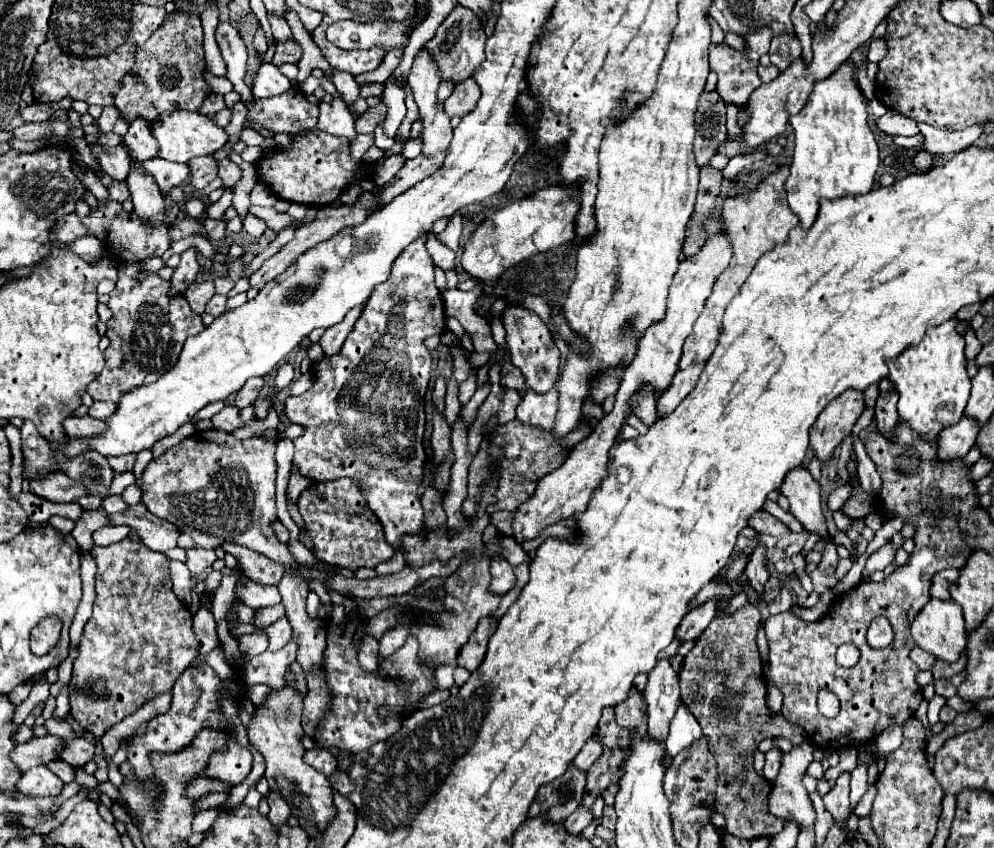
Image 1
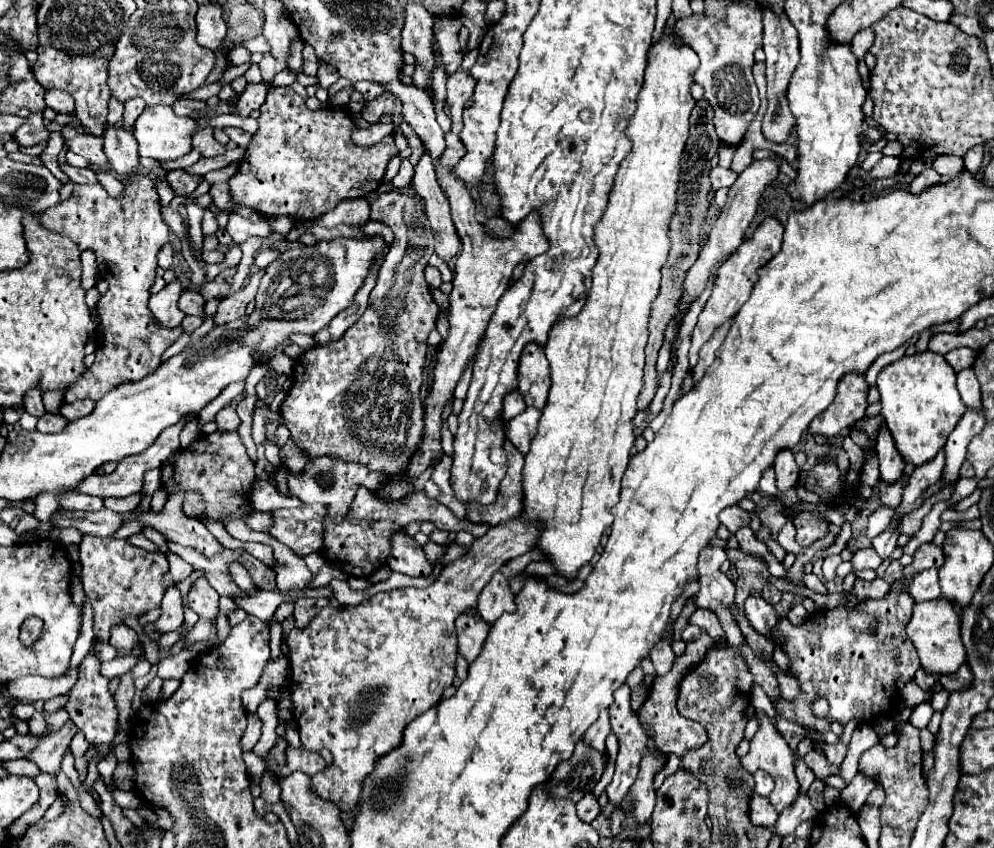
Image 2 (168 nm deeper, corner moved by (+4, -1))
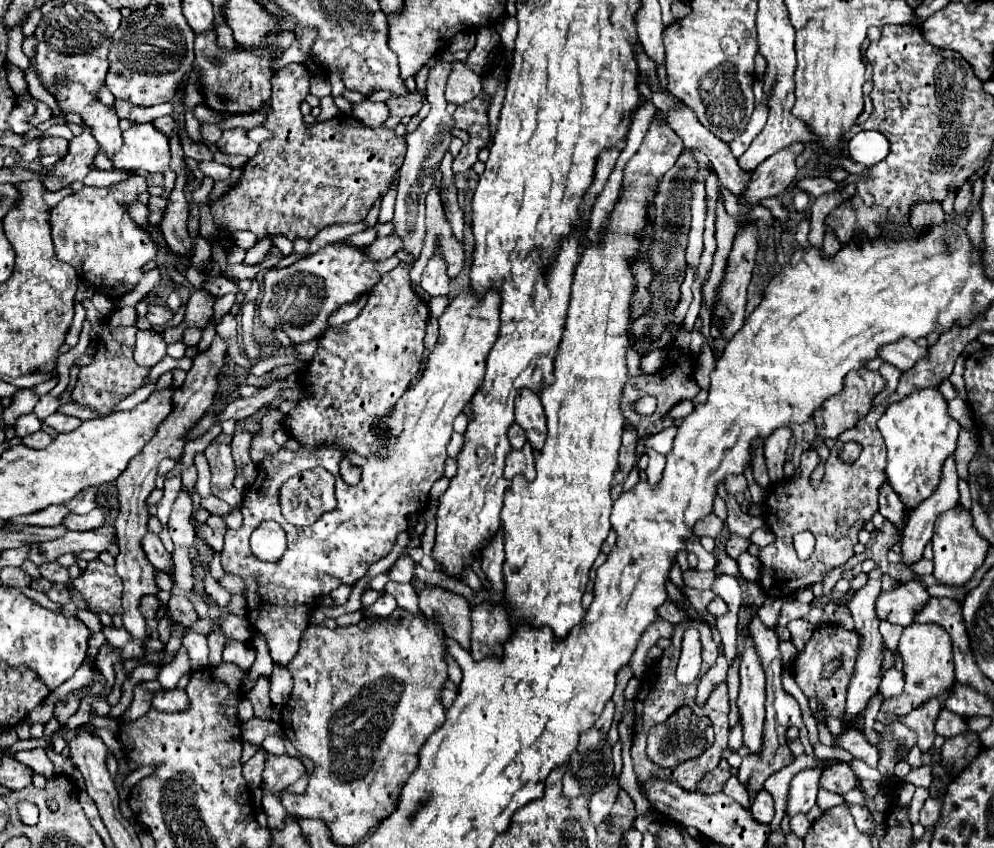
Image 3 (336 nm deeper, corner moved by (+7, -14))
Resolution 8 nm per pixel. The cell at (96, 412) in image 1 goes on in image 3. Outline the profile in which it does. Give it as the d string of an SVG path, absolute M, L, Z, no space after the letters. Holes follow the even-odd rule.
M54 412L52 416L48 416L44 420L48 426L52 426L56 432L72 432L74 428L78 428L82 424L80 418L74 418L74 416L66 416L62 412Z

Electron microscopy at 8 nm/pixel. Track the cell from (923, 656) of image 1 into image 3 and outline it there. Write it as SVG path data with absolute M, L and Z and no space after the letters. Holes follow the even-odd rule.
M930 698L928 702L924 702L918 708L914 708L910 714L900 718L906 728L910 728L914 734L918 734L918 748L922 752L932 748L932 742L934 742L934 736L936 736L934 720L936 720L940 708L942 708L940 700Z

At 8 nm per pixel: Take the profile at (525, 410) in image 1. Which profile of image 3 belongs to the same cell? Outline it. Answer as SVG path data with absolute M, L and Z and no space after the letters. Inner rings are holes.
M528 442L520 450L512 448L510 454L506 456L506 468L504 468L506 480L512 480L516 474L524 474L528 480L534 480L534 456L532 446Z

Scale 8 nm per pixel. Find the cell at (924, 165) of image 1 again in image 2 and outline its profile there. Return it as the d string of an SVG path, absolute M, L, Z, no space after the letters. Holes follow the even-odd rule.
M925 169L925 171L921 171L921 173L913 179L909 191L913 191L913 193L917 195L917 193L925 191L925 187L933 187L933 185L937 185L937 183L941 183L941 175L939 175L935 169Z

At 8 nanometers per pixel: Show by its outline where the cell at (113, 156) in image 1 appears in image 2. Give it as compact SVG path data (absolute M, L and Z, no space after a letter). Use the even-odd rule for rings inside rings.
M71 125L61 127L61 135L63 135L65 145L69 147L69 151L73 151L77 155L83 155L91 165L103 167L107 163L107 157L103 153L103 137L93 137L93 135L79 133Z

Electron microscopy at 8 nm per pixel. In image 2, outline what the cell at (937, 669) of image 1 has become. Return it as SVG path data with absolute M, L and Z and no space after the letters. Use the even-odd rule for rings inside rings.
M963 663L955 673L939 677L941 687L943 687L945 691L949 691L949 693L953 693L953 691L961 691L961 689L965 689L965 687L971 687L971 685L973 685L971 681L973 681L973 677L971 677L971 671L969 671L967 663Z

